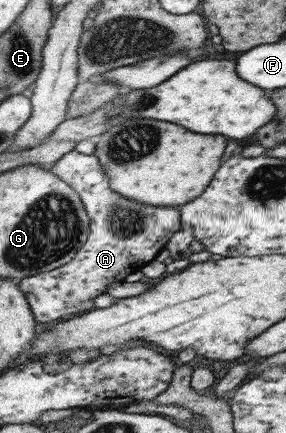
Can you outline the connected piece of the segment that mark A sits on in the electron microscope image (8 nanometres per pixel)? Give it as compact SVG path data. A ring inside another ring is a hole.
M70 151L52 165L51 171L80 193L92 221L92 232L86 244L68 264L19 282L36 320L57 324L94 310L93 299L106 293L112 283L137 277L181 229L182 211L179 206L147 205L117 193L94 153L84 155Z

